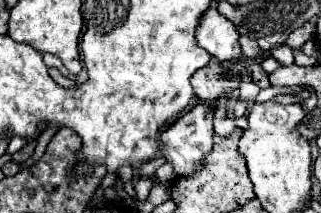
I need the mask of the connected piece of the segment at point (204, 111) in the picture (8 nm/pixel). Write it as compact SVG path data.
M200 102L192 110L188 110L180 118L176 118L176 122L170 124L160 134L160 142L162 142L162 148L160 150L162 150L162 156L166 158L168 164L172 164L172 168L174 168L174 172L178 176L190 176L196 170L200 170L204 156L212 150L212 138L214 138L212 118L214 118L214 110L216 108L212 104Z

